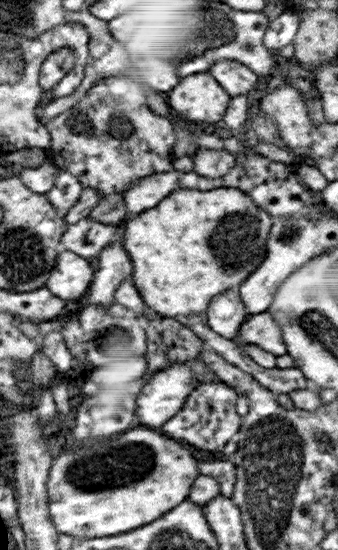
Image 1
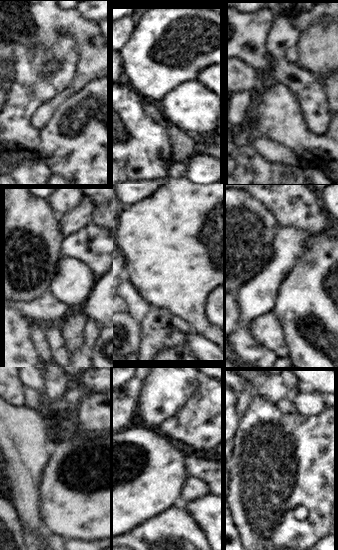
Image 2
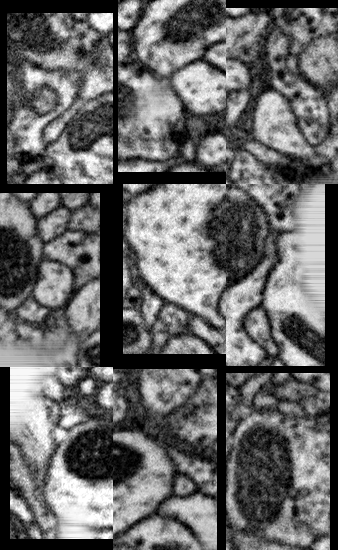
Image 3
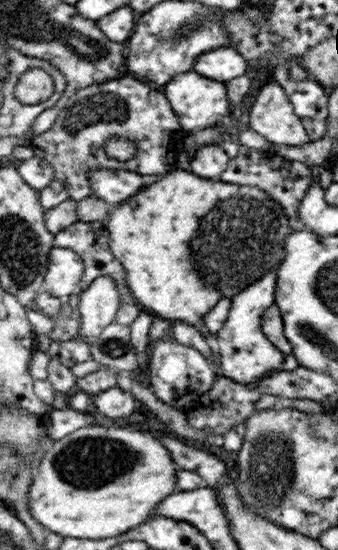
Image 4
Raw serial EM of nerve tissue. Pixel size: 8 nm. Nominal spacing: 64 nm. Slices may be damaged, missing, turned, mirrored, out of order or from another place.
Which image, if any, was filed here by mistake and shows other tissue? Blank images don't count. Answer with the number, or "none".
none

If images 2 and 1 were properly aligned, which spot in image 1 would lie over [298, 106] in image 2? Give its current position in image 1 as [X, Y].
[295, 104]

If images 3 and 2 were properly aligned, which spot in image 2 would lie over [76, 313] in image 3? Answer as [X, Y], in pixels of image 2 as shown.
[93, 309]

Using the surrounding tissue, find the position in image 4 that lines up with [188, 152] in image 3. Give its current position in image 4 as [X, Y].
[183, 164]

